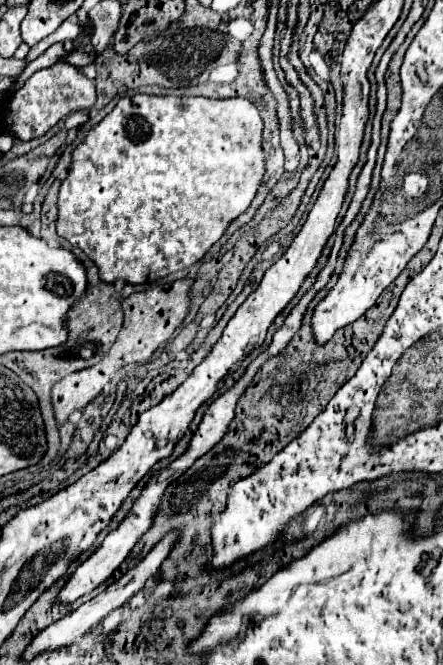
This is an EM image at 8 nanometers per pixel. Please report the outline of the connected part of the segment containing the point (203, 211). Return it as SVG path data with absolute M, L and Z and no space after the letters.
M124 95L118 99L116 107L88 131L84 141L72 151L72 165L68 169L66 179L60 185L58 193L58 217L56 217L56 233L68 239L74 247L80 247L98 267L100 279L106 283L114 283L116 279L124 279L126 283L150 283L162 279L174 271L186 269L200 261L208 249L222 237L232 219L244 213L260 185L264 175L264 153L262 153L262 119L258 115L256 105L242 97L234 99L210 99L210 97L158 97L158 95Z

